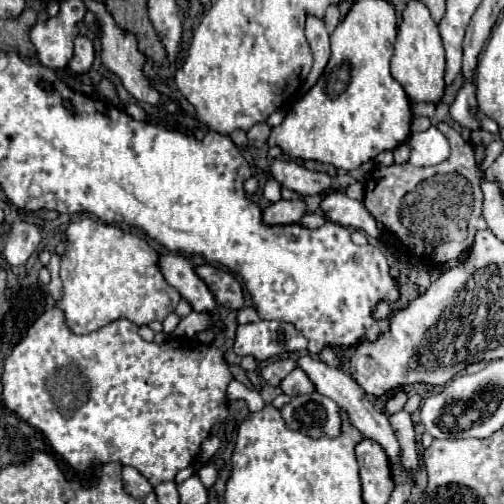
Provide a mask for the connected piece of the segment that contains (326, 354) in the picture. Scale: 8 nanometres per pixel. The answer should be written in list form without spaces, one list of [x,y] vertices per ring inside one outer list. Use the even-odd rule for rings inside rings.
[[[324,347],[323,350],[319,353],[319,358],[321,361],[325,362],[328,366],[331,367],[340,367],[341,362],[334,349],[331,347]]]

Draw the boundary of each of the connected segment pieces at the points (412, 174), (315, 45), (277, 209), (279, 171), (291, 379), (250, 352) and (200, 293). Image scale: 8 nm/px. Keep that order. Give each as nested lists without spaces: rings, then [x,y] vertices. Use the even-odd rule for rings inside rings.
[[[439,124],[439,128],[447,134],[451,144],[451,156],[445,162],[431,168],[417,168],[409,162],[391,164],[377,168],[373,178],[365,184],[363,204],[367,212],[409,248],[409,256],[397,256],[397,260],[407,266],[417,266],[421,256],[431,256],[433,262],[439,264],[453,262],[473,244],[475,232],[487,228],[481,214],[481,172],[475,162],[473,144],[447,124]]]
[[[311,14],[307,16],[305,36],[307,36],[307,42],[309,42],[311,52],[313,52],[313,58],[315,58],[313,68],[311,68],[311,72],[309,72],[309,76],[307,76],[307,80],[305,80],[305,86],[311,88],[311,86],[317,82],[317,78],[321,76],[325,64],[329,62],[331,50],[329,50],[329,34],[327,34],[327,30],[325,30],[323,20],[319,20],[319,18],[311,16]]]
[[[279,200],[277,204],[271,204],[267,210],[263,210],[263,222],[269,226],[275,224],[297,224],[305,214],[305,202],[303,200]]]
[[[275,160],[269,170],[271,178],[301,196],[321,194],[331,186],[331,176],[323,172],[311,172],[293,160]]]
[[[295,368],[283,382],[281,382],[281,390],[289,396],[295,394],[313,394],[315,386],[313,382],[307,378],[307,374],[301,368]]]
[[[259,320],[237,328],[235,354],[253,356],[255,360],[269,360],[285,352],[307,350],[309,340],[289,322]]]
[[[177,252],[159,254],[157,266],[159,266],[163,278],[175,290],[179,290],[179,294],[185,300],[189,300],[193,310],[197,310],[197,312],[211,312],[215,308],[213,294],[209,292],[207,284],[197,276],[193,264],[183,254],[177,254]]]

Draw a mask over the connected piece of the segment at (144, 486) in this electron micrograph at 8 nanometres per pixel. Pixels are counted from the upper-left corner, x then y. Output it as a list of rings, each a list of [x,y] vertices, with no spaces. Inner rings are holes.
[[[123,466],[121,478],[123,478],[125,490],[127,490],[133,498],[145,498],[149,492],[153,492],[153,486],[147,482],[147,478],[143,478],[143,476],[141,476],[135,468],[131,468],[131,466]]]

